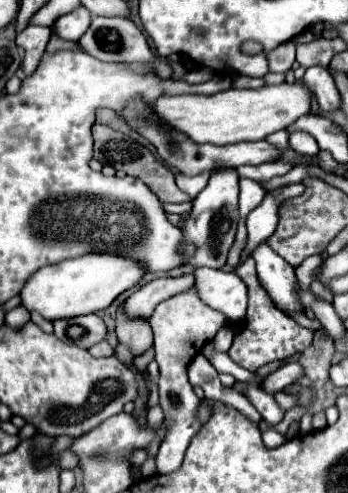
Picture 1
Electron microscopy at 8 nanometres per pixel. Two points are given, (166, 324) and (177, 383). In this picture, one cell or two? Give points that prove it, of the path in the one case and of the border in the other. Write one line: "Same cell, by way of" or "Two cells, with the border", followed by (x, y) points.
Same cell, by way of (180, 354)

